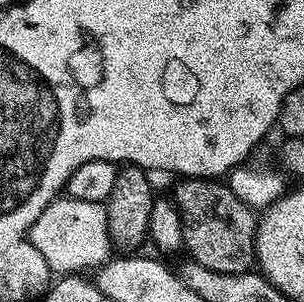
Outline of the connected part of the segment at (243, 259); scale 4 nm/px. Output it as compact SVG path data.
M217 179L178 180L177 202L182 219L182 239L184 252L203 267L220 273L248 273L254 268L257 256L257 222L254 210L245 205L231 190L228 184Z

